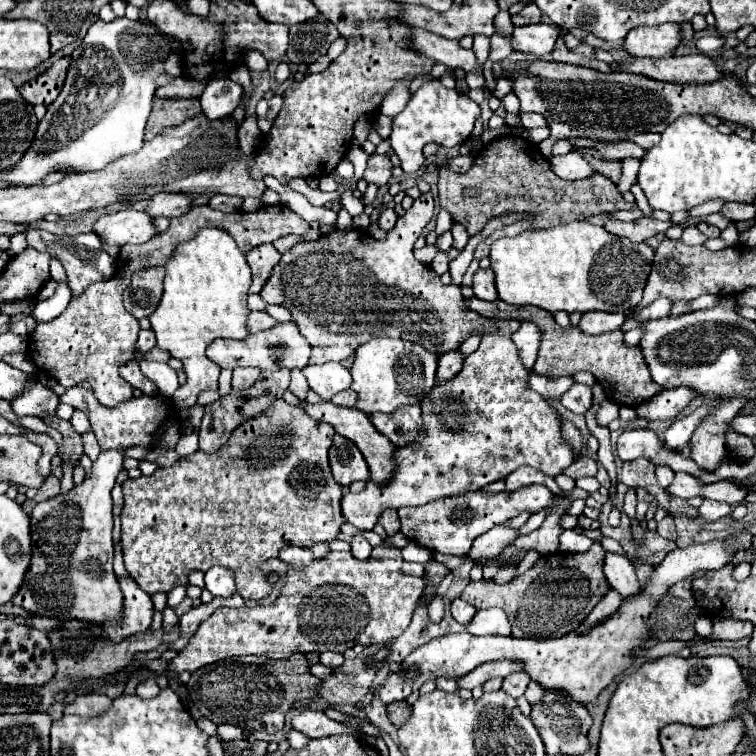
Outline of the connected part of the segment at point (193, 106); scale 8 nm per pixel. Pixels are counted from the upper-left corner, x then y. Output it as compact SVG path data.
M155 98L153 108L145 126L145 140L155 138L163 128L167 126L177 126L183 120L197 116L201 112L199 100L197 98Z

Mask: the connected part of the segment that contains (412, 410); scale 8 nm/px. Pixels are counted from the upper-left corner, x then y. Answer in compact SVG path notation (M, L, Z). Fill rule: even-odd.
M403 406L391 414L375 414L369 416L373 426L385 434L395 446L411 444L421 430L421 408L419 406Z

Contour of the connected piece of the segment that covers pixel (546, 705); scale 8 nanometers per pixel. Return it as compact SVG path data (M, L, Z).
M545 692L543 700L533 704L531 720L539 730L547 754L583 754L589 748L587 730L591 726L591 716L583 704L571 704L563 692Z

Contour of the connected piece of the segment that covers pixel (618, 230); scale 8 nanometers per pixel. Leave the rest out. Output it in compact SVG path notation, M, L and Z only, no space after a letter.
M643 216L639 220L633 220L633 222L621 222L621 220L607 220L605 222L605 230L615 234L615 236L625 236L633 242L645 242L647 238L659 234L659 232L665 232L667 228L673 226L671 222L659 222L655 218L649 218L649 216Z

